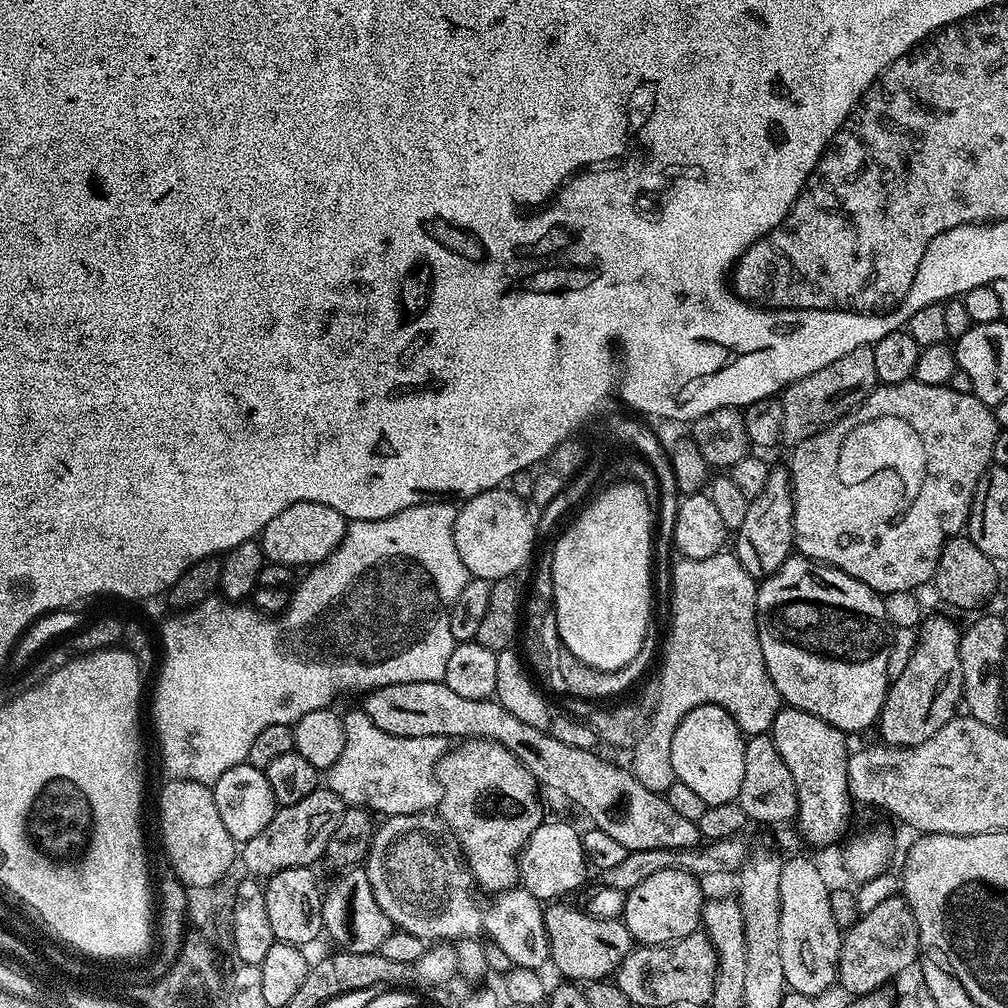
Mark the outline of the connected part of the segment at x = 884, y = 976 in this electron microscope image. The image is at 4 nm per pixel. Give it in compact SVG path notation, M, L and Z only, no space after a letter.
M901 895L886 899L879 906L863 913L843 935L840 944L837 975L840 986L850 993L850 996L871 995L879 991L887 981L893 981L898 972L907 967L900 964L900 944L908 944L904 936L900 936L900 916L904 916Z

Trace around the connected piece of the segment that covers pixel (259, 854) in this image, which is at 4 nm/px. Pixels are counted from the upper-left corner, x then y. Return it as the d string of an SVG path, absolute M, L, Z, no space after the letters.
M326 786L315 788L302 798L302 802L277 807L274 818L270 818L270 826L266 826L262 834L243 841L242 864L244 860L245 866L252 871L249 873L256 878L273 876L278 870L315 865L315 860L323 857L326 842L330 842L345 807L344 800Z

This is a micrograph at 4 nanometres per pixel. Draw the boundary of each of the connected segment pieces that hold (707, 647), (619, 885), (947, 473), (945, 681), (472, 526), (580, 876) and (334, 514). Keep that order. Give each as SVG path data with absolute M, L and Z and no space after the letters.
M729 550L710 554L710 558L697 560L677 559L671 565L672 587L670 595L670 619L672 629L668 632L668 649L664 652L664 665L660 668L660 693L658 706L650 718L648 728L641 734L631 749L632 775L652 792L667 793L676 780L670 762L670 742L674 730L699 704L717 704L734 718L741 732L748 736L763 736L771 733L772 723L782 707L782 701L762 658L762 642L758 642L756 625L756 589L758 580L749 572L745 561L739 560Z
M744 838L713 840L701 843L695 848L682 848L679 852L669 848L638 850L637 852L628 852L626 858L622 858L622 862L618 862L618 866L603 869L602 883L606 886L614 886L614 890L622 890L626 894L634 886L638 886L638 882L646 882L646 878L650 878L650 874L658 874L658 870L680 868L691 876L705 878L704 876L716 876L719 872L733 871L732 873L735 873L749 855L750 847L748 848Z
M914 378L901 384L886 384L875 388L852 412L847 412L829 428L824 428L818 434L806 438L806 442L795 445L791 449L790 479L792 481L792 497L795 500L793 543L803 555L813 559L816 563L827 564L830 560L836 560L836 562L842 560L840 552L836 550L838 546L832 540L832 500L834 500L834 496L838 496L838 490L840 490L838 480L834 476L837 465L835 452L842 450L844 439L859 424L886 415L905 419L921 436L922 446L925 447L926 470L923 483L924 491L921 492L912 512L906 516L904 524L898 526L898 530L900 530L898 560L894 560L892 564L886 564L886 562L874 564L874 568L868 568L864 573L864 577L867 577L868 587L874 589L877 594L920 590L927 580L929 583L935 577L942 546L948 537L961 535L965 531L968 523L968 511L972 505L972 495L982 474L993 463L992 451L996 448L996 435L998 435L995 411L972 394L958 394L953 388L947 386L926 386Z
M932 616L923 621L916 637L916 649L906 662L906 670L888 685L884 707L880 710L878 729L885 745L893 748L918 746L926 738L934 738L946 722L957 715L964 695L962 662L960 661L961 629L944 616Z
M504 486L477 492L465 500L454 522L454 546L458 546L458 558L462 558L469 577L491 582L517 575L531 558L532 543L538 538L533 517L528 517L529 505Z
M564 820L542 822L530 834L520 851L519 883L541 902L556 902L568 898L575 888L584 884L584 875L590 872L588 859L584 857L581 833Z
M294 502L278 518L266 522L258 539L265 561L304 570L322 563L340 545L345 531L346 521L338 510L322 506L322 502Z

